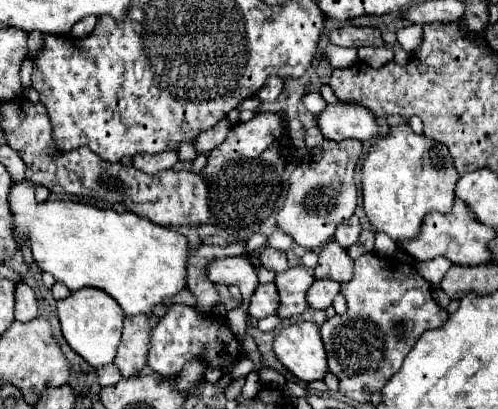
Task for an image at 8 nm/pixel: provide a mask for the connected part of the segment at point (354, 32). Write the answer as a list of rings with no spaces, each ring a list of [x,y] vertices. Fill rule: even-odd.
[[[345,26],[337,28],[329,34],[329,42],[335,46],[373,46],[381,44],[381,34],[377,28],[357,28],[357,26]]]

